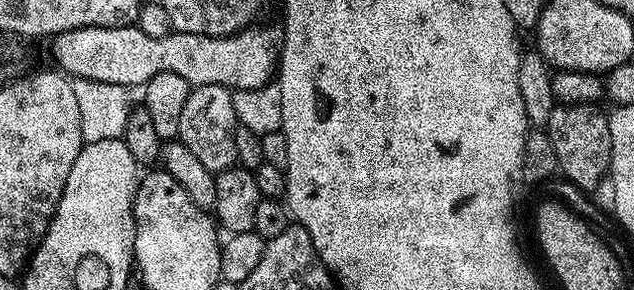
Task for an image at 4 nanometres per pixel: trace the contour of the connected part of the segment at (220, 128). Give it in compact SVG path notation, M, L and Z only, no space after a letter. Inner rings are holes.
M202 85L193 87L186 98L186 106L182 106L182 122L180 123L179 140L197 156L198 162L206 166L214 174L219 174L233 167L237 163L236 151L234 150L234 134L238 127L235 116L234 102L232 101L233 89L222 85Z

